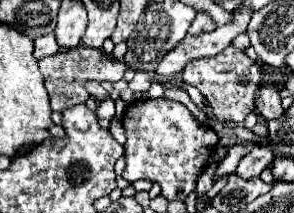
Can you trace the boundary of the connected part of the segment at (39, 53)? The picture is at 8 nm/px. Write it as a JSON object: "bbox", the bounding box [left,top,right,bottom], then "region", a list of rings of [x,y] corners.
{"bbox":[34,34,60,60],"region":[[[46,34],[34,40],[34,56],[40,60],[44,56],[52,56],[54,52],[58,52],[60,46],[56,44],[56,36],[54,34]]]}

